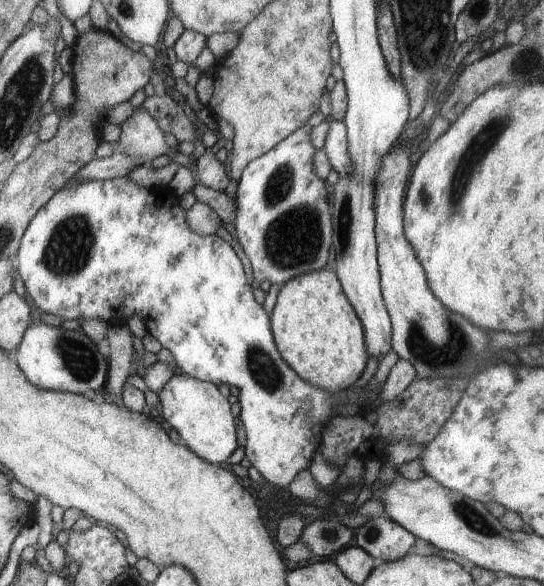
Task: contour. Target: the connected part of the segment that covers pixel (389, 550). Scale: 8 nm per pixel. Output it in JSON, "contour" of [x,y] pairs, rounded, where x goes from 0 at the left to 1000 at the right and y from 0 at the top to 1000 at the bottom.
{"contour":[[[711,881],[686,882],[653,904],[653,928],[684,951],[728,957],[756,942],[763,913]]]}

